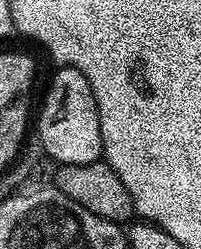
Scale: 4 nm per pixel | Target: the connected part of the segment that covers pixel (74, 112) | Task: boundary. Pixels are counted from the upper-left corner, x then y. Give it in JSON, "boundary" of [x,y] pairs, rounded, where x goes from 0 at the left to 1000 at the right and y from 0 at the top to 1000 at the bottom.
{"boundary":[[[303,269],[244,325],[224,357],[224,410],[204,422],[204,458],[174,470],[174,550],[199,566],[229,635],[269,631],[284,663],[388,663],[498,647],[512,631],[502,578],[502,514],[493,510],[493,446],[473,430],[473,382],[453,365],[453,333],[388,277]]]}

